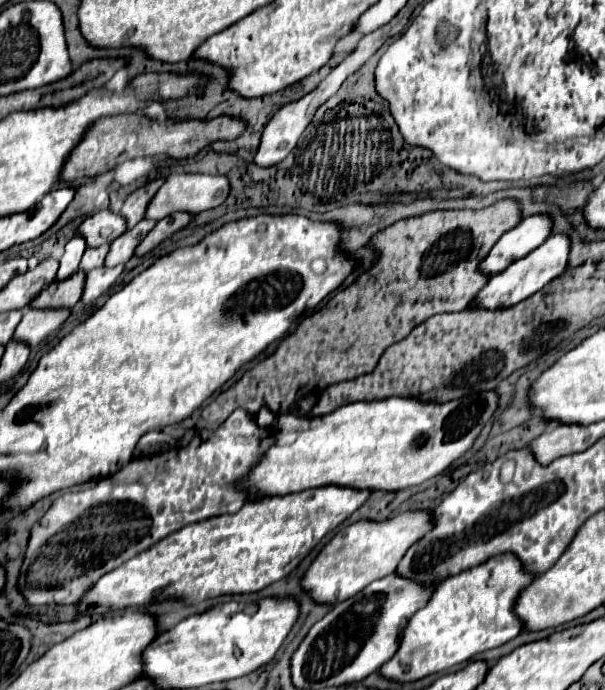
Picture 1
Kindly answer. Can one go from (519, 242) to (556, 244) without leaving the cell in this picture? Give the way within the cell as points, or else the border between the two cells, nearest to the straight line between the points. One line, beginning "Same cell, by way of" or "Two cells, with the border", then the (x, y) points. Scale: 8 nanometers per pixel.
Two cells, with the border (492, 275), (504, 271), (511, 263), (522, 259), (525, 255), (531, 253), (533, 249), (537, 249), (551, 235)

